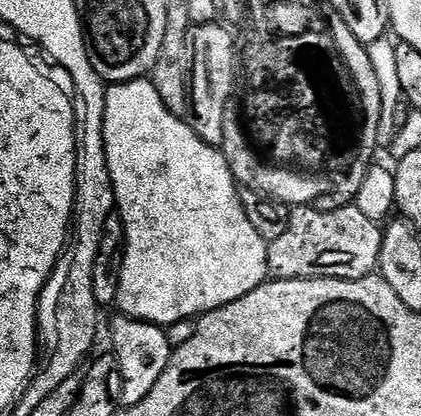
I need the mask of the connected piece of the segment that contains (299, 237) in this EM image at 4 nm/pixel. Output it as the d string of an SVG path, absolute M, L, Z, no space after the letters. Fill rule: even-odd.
M356 204L335 211L294 208L289 215L287 231L283 231L279 239L268 242L269 277L277 283L312 277L334 277L355 283L364 277L372 277L381 263L382 236L382 226L367 219Z

